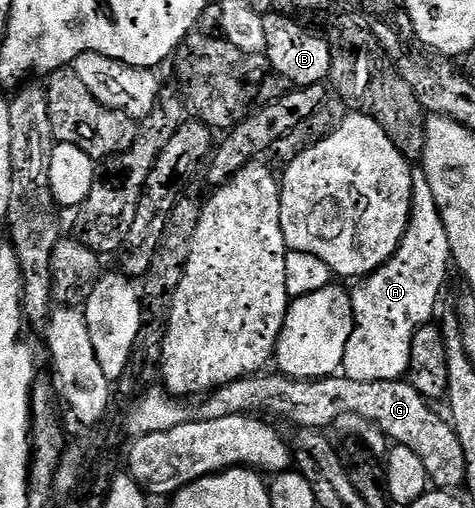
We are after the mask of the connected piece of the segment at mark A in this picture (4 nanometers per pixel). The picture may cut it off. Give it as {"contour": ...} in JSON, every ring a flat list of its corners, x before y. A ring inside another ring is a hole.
{"contour":[[415,170,411,173,411,216,407,220,407,229,401,238,401,242,397,246,397,250,389,257,384,264,378,268,376,272,372,272,370,276,362,281,363,284,359,289,351,292,351,305,353,306,353,314,355,315,355,329,349,338,349,346,345,346,345,358,341,369,342,375,353,379,355,382,389,382,390,380,401,380,407,376,407,367,409,366,409,354,413,346,413,338,415,331,422,324,432,323,435,307,439,304,439,295,443,292,443,283,447,280,447,267,452,267,451,251,449,250,449,234,445,234,445,222,441,222,441,214,437,206,437,198,433,198,433,189,429,186,429,178,422,170]]}

